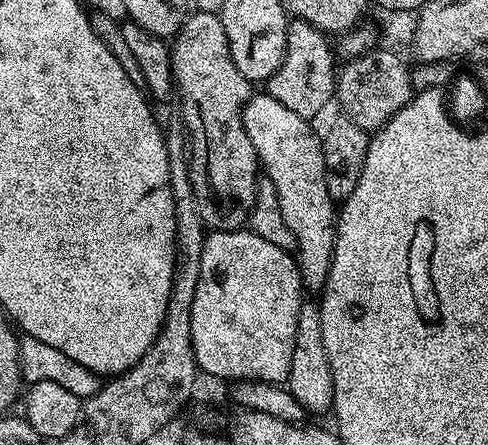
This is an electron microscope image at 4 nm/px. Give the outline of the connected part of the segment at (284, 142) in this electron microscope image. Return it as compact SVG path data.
M267 92L260 93L258 97L257 94L250 96L245 102L241 122L255 147L264 174L275 187L285 225L291 227L291 235L295 235L295 260L297 270L301 273L302 286L306 290L320 291L325 288L331 267L339 216L325 182L322 138L312 129L313 125L308 120L283 107Z

